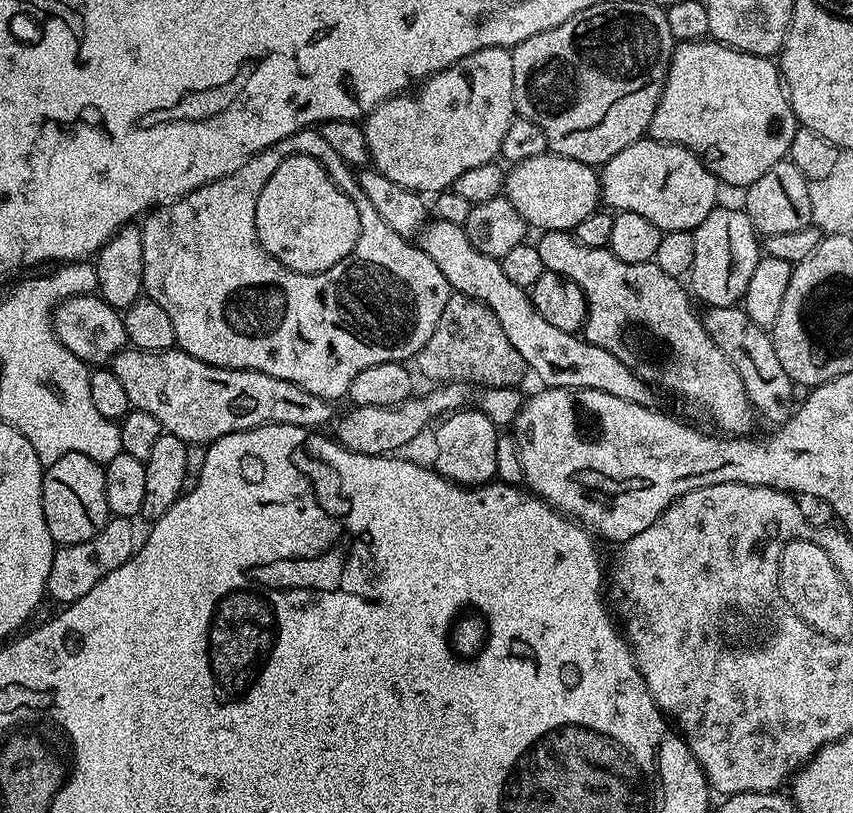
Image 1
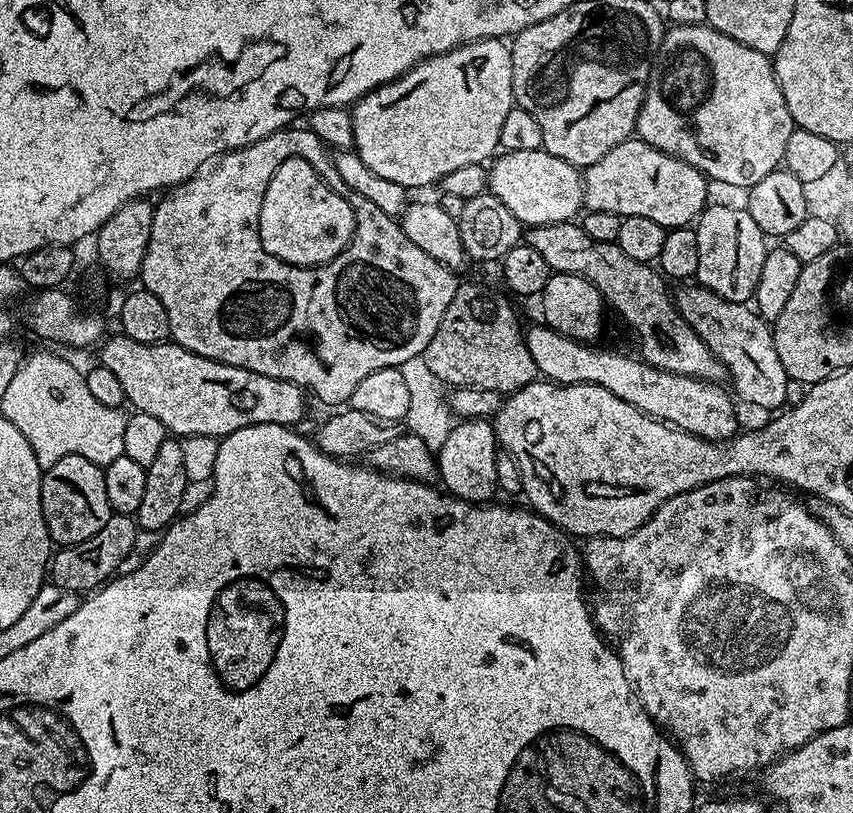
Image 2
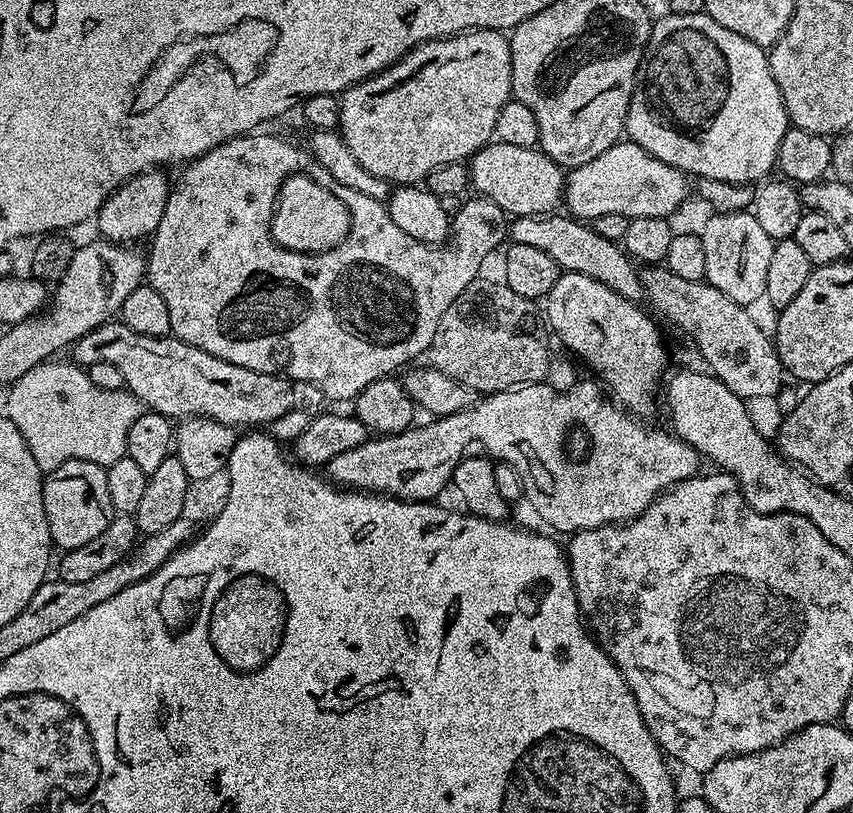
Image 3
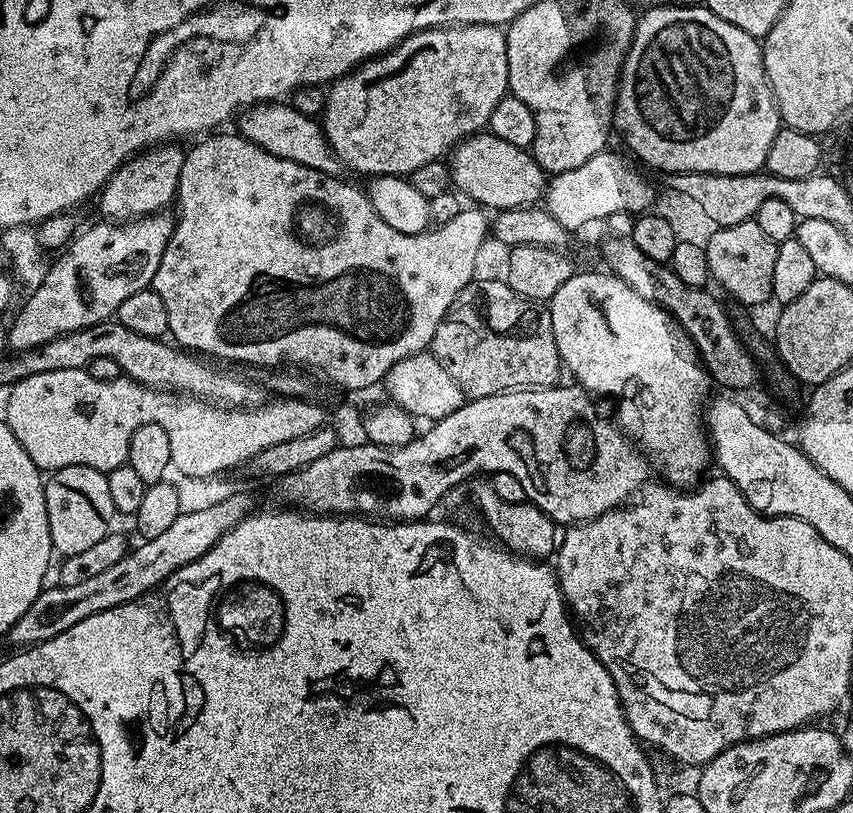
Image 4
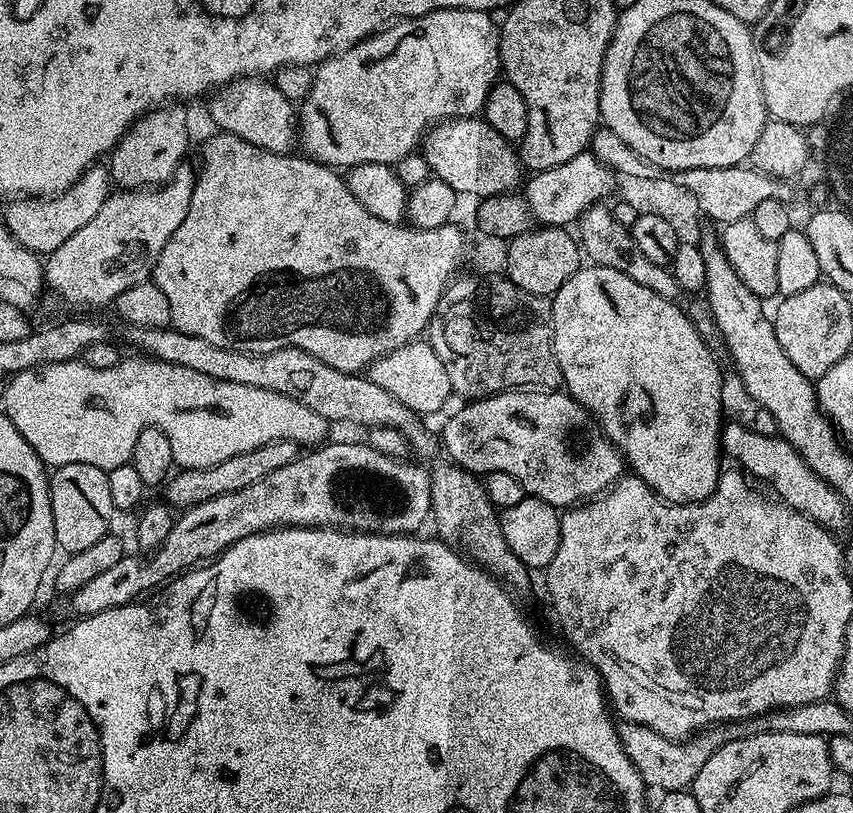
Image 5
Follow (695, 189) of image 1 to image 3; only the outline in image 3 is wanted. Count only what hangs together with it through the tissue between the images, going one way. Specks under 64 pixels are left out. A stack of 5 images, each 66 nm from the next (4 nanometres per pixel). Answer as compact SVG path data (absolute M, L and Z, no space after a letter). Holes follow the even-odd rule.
M624 138L614 146L610 146L610 150L598 154L598 158L571 169L564 181L562 200L565 205L568 203L569 209L567 208L567 211L581 222L592 222L602 214L613 212L629 218L634 216L668 218L677 211L684 200L689 199L688 180L689 177L685 173L679 172L674 166L670 166L650 154L646 154L646 150L642 150L642 146L638 146L633 140Z

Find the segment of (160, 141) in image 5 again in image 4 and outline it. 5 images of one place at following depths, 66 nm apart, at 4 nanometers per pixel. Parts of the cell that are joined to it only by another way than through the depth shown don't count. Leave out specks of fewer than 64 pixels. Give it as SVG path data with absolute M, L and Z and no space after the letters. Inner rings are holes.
M164 142L145 148L118 166L98 193L100 212L104 215L101 217L112 222L134 220L138 216L148 216L165 209L171 200L173 203L180 190L180 175L186 155L185 149L180 149L178 145L176 142Z

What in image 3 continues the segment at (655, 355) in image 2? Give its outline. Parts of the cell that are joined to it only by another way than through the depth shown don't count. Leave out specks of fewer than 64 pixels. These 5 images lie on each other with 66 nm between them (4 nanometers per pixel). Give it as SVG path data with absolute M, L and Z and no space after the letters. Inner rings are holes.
M556 215L517 216L507 225L507 239L514 244L534 246L542 250L542 254L550 254L550 258L554 258L556 265L565 272L586 274L586 278L594 278L610 286L612 290L622 294L626 299L633 302L639 301L642 296L640 275L623 247L617 242L602 237L592 226L571 215Z

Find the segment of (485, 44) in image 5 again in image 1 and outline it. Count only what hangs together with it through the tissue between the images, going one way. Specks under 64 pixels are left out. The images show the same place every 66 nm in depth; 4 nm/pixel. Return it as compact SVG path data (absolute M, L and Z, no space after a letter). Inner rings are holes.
M483 48L440 72L433 72L415 90L392 96L368 113L362 127L372 155L371 167L390 178L390 182L421 194L451 189L466 170L493 163L500 156L502 138L516 112L513 94L514 62L507 48Z

